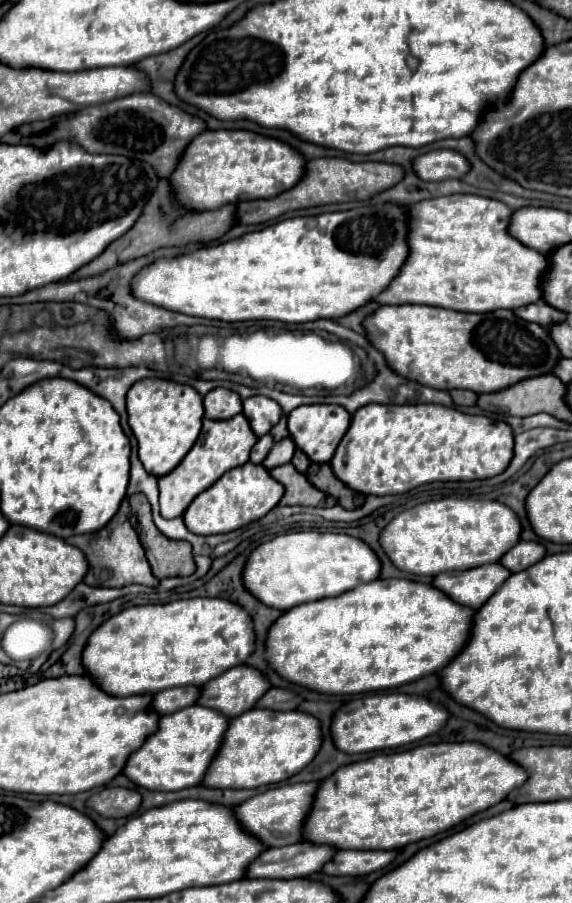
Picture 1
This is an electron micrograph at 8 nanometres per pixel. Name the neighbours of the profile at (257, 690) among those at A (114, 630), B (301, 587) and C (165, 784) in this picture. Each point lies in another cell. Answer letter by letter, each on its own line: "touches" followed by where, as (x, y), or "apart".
A: touches (220, 673)
B: apart
C: touches (213, 711)

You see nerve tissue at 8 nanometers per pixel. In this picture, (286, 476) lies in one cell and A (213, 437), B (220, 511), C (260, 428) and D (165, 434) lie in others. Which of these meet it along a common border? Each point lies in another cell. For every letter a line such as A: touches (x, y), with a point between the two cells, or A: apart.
A: apart
B: touches (278, 482)
C: apart
D: apart

